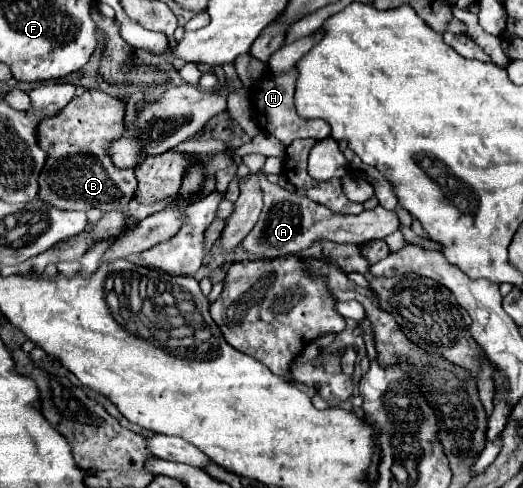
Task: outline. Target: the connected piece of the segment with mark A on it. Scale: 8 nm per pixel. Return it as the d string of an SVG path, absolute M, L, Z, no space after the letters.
M262 169L258 171L258 181L264 195L264 209L254 229L242 241L242 249L248 259L276 259L286 255L298 255L304 249L312 247L316 241L362 245L372 239L384 239L400 227L396 213L386 211L380 205L374 211L362 211L362 215L338 215L308 197L300 197L292 191L282 189L280 185L272 185Z

